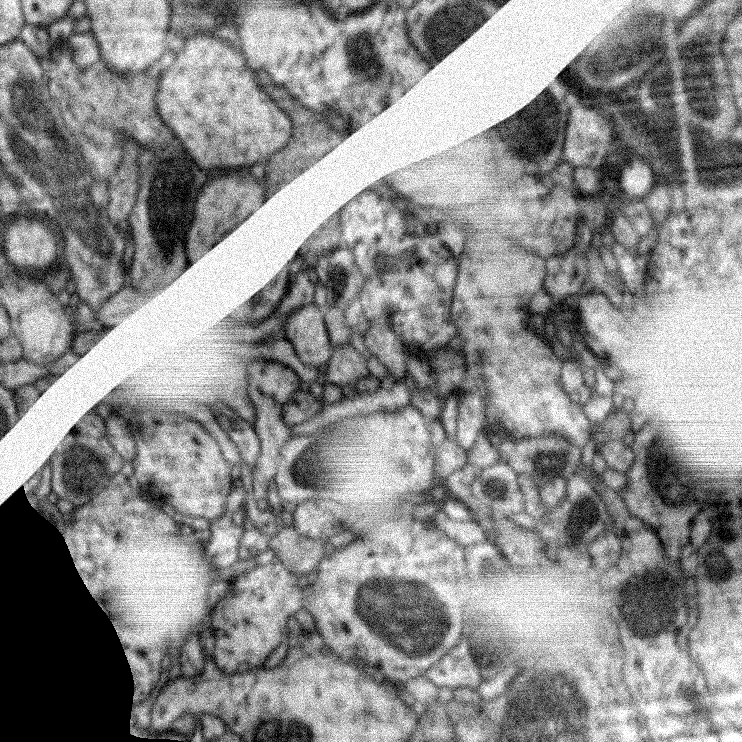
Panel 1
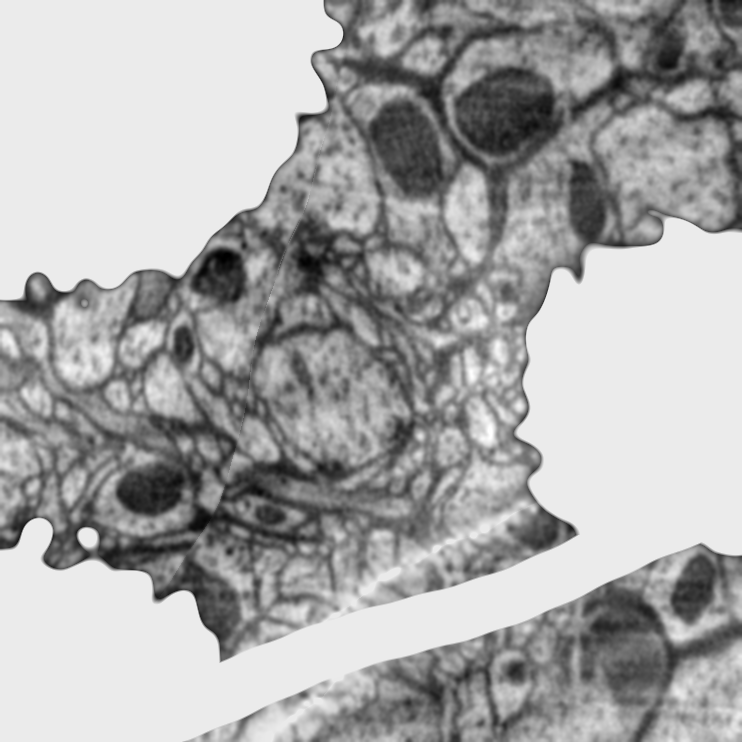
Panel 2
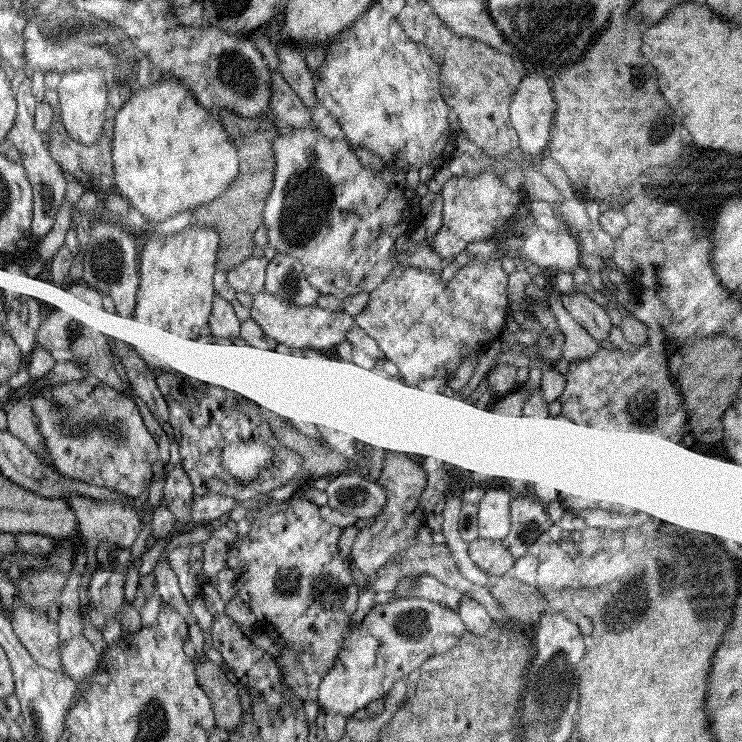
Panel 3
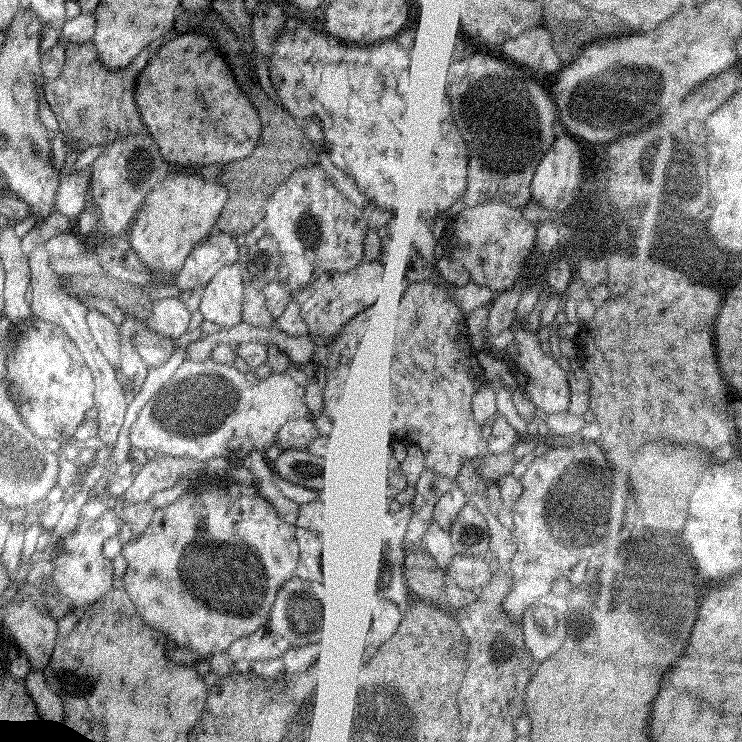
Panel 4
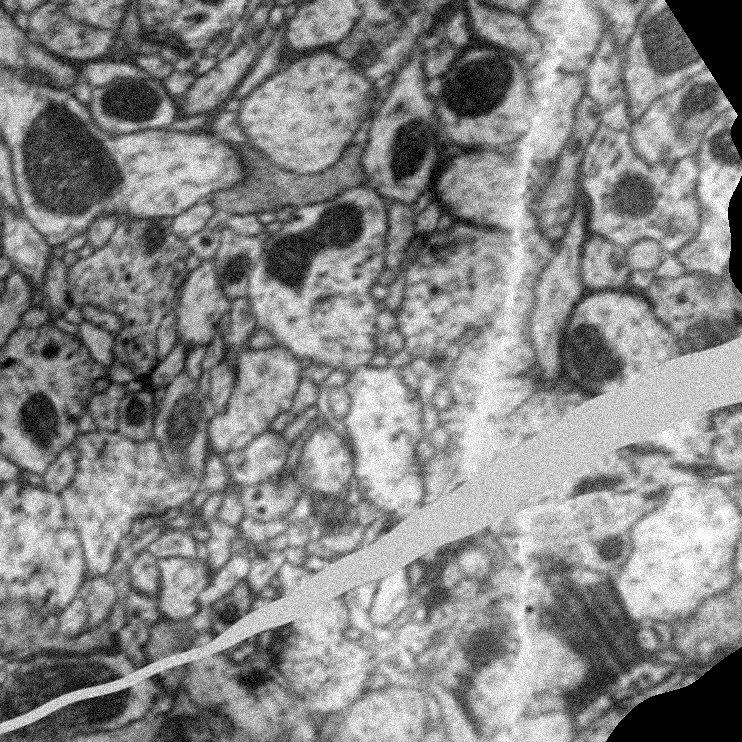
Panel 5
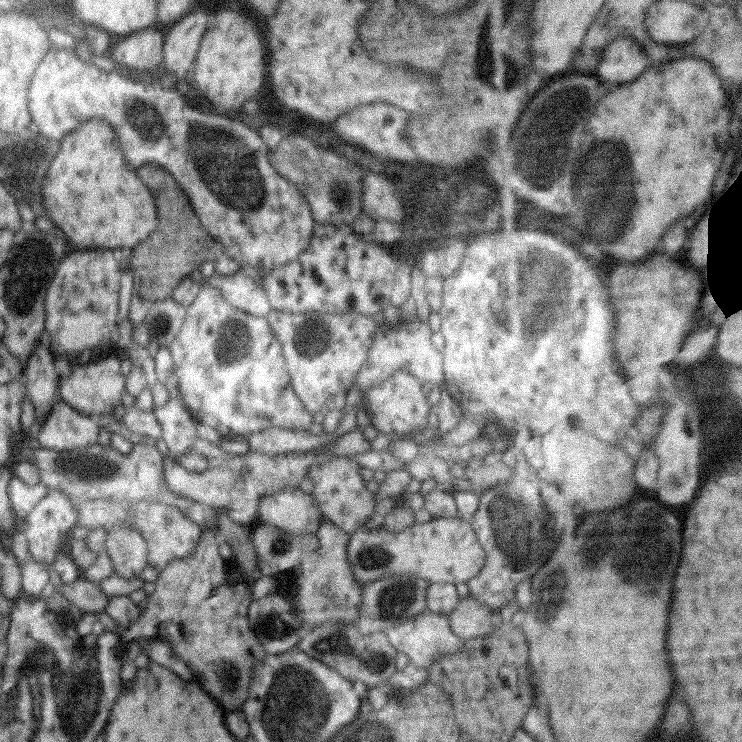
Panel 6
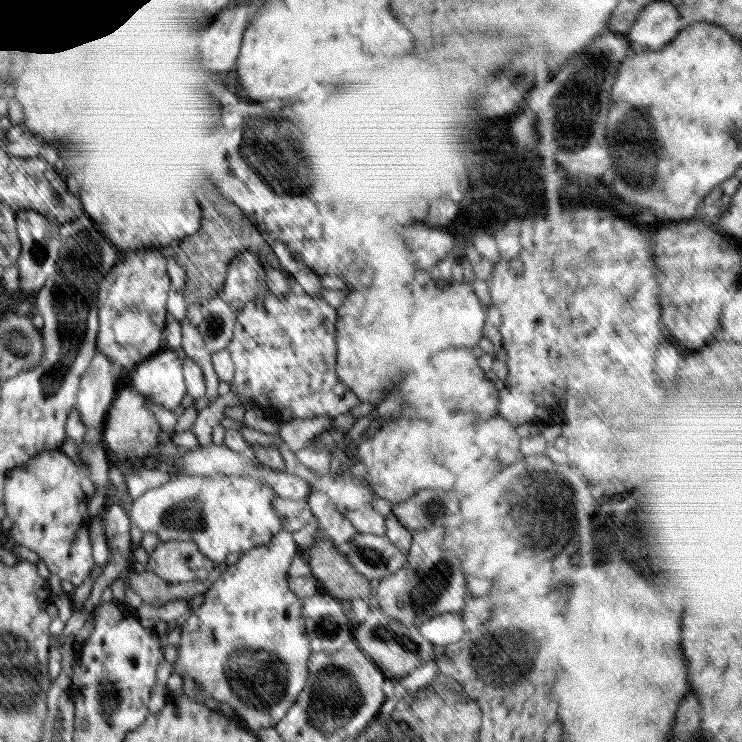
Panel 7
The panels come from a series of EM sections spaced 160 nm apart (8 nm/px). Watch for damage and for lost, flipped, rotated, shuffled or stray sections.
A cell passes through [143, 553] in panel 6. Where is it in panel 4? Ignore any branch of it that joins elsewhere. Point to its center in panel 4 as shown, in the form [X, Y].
[161, 472]

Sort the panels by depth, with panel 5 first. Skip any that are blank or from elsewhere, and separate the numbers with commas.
5, 3, 2, 4, 1, 7, 6

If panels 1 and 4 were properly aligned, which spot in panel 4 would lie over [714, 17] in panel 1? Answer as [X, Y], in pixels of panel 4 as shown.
[722, 89]

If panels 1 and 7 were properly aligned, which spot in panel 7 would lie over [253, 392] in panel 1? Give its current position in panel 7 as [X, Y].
[115, 437]

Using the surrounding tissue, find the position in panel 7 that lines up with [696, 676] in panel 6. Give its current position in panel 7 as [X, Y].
[715, 652]

